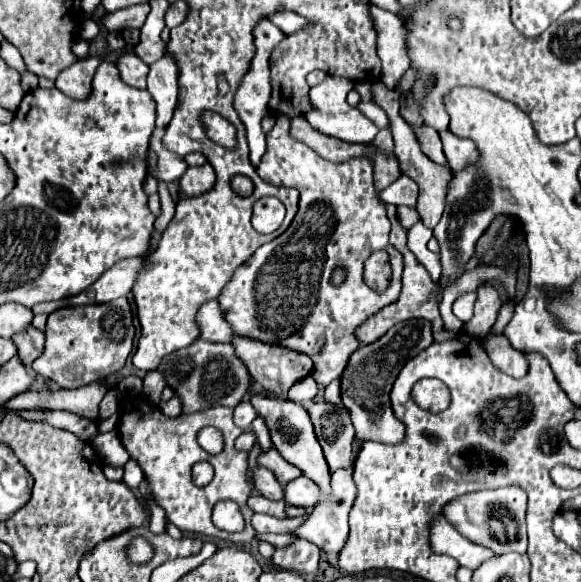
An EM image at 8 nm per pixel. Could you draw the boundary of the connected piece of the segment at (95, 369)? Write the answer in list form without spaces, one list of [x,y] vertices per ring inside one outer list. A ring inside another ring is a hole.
[[[126,297],[114,299],[112,303],[58,309],[48,315],[44,329],[46,347],[44,353],[32,363],[32,369],[64,389],[74,389],[96,379],[104,379],[124,367],[130,349],[134,347],[136,327],[132,319],[132,309]]]

